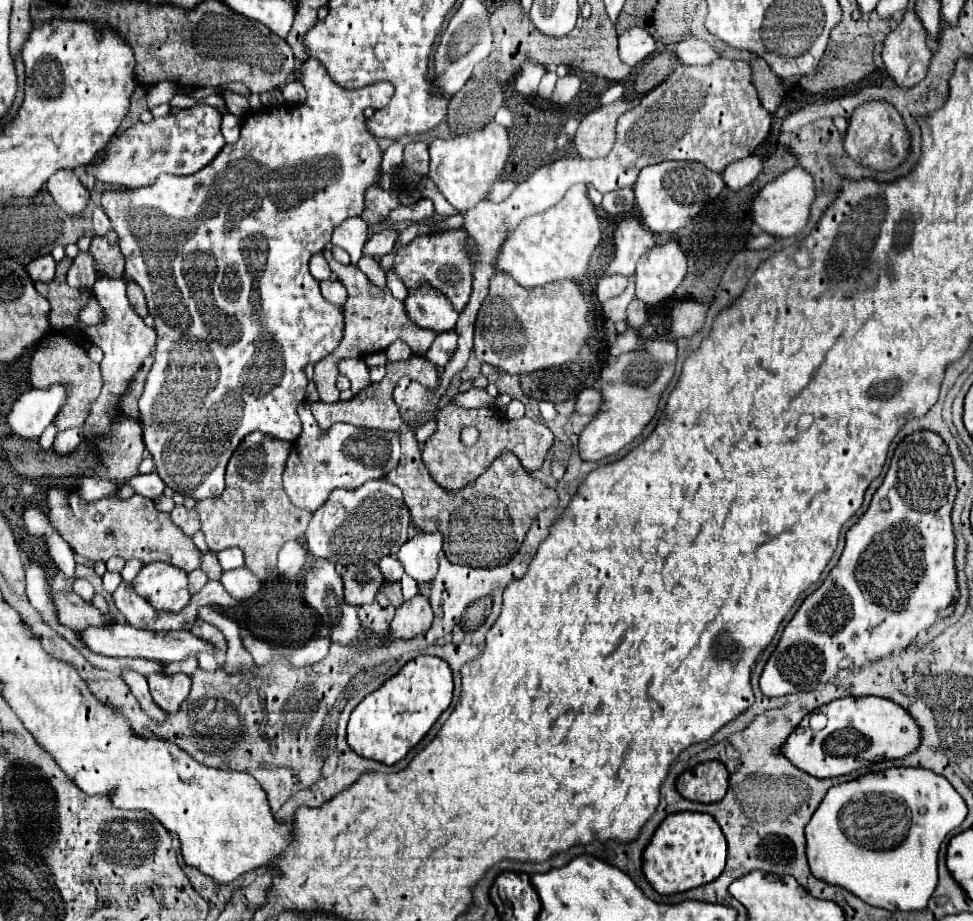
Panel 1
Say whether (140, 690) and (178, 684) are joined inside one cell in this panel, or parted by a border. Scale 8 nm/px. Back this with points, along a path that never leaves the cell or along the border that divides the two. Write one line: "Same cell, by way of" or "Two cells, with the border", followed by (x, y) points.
Two cells, with the border (147, 678), (149, 690), (152, 694), (154, 703), (158, 705), (158, 707), (167, 714)

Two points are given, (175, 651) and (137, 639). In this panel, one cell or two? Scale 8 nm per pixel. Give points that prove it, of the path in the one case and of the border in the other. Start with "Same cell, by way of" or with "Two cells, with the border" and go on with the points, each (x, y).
Same cell, by way of (156, 646)

